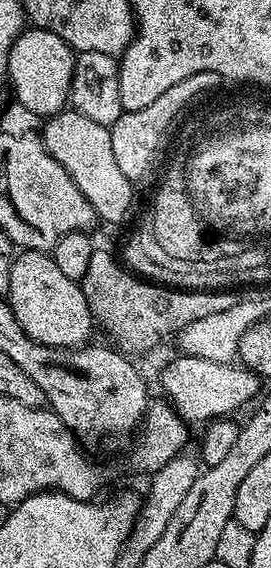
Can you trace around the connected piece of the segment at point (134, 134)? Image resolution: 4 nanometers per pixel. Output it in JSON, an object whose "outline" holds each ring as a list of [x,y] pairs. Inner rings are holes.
{"outline":[[[207,71],[206,73],[194,73],[194,77],[186,77],[186,81],[178,81],[178,85],[166,89],[162,97],[158,97],[152,104],[146,105],[143,109],[133,111],[123,111],[114,121],[110,128],[110,146],[114,149],[114,158],[126,181],[133,185],[140,185],[140,182],[152,171],[152,166],[156,163],[156,154],[160,151],[160,146],[164,143],[164,138],[168,135],[168,130],[172,126],[177,126],[180,114],[187,109],[188,103],[197,102],[197,92],[207,90],[215,92],[215,87],[221,86],[222,80],[217,71]]]}

